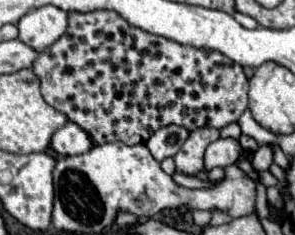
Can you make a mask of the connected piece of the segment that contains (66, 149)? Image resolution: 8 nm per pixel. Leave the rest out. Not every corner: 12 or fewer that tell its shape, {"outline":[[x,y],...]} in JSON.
{"outline":[[67,121],[51,137],[59,155],[81,155],[93,147],[89,135]]}

